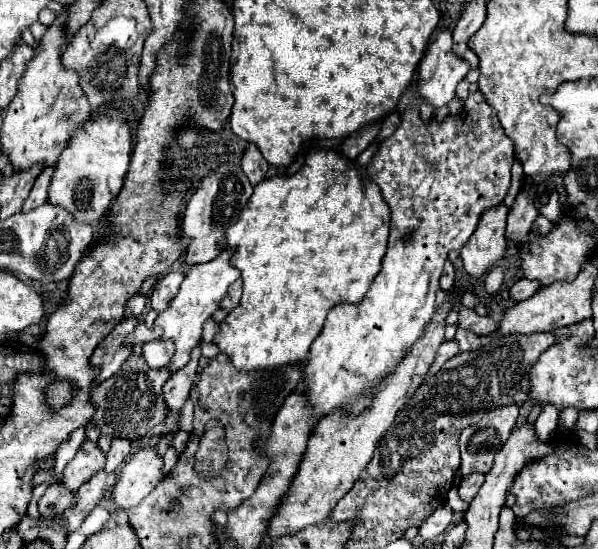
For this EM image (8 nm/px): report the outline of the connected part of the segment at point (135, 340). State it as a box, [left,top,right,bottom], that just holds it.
[124,322,160,348]

